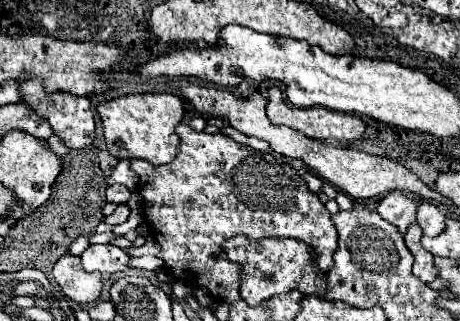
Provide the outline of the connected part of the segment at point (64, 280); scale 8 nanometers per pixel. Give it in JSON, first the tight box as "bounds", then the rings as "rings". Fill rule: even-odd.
{"bounds":[53,253,101,303],"rings":[[[65,253],[53,267],[61,291],[77,303],[93,303],[101,295],[101,273],[87,273],[77,255]]]}

